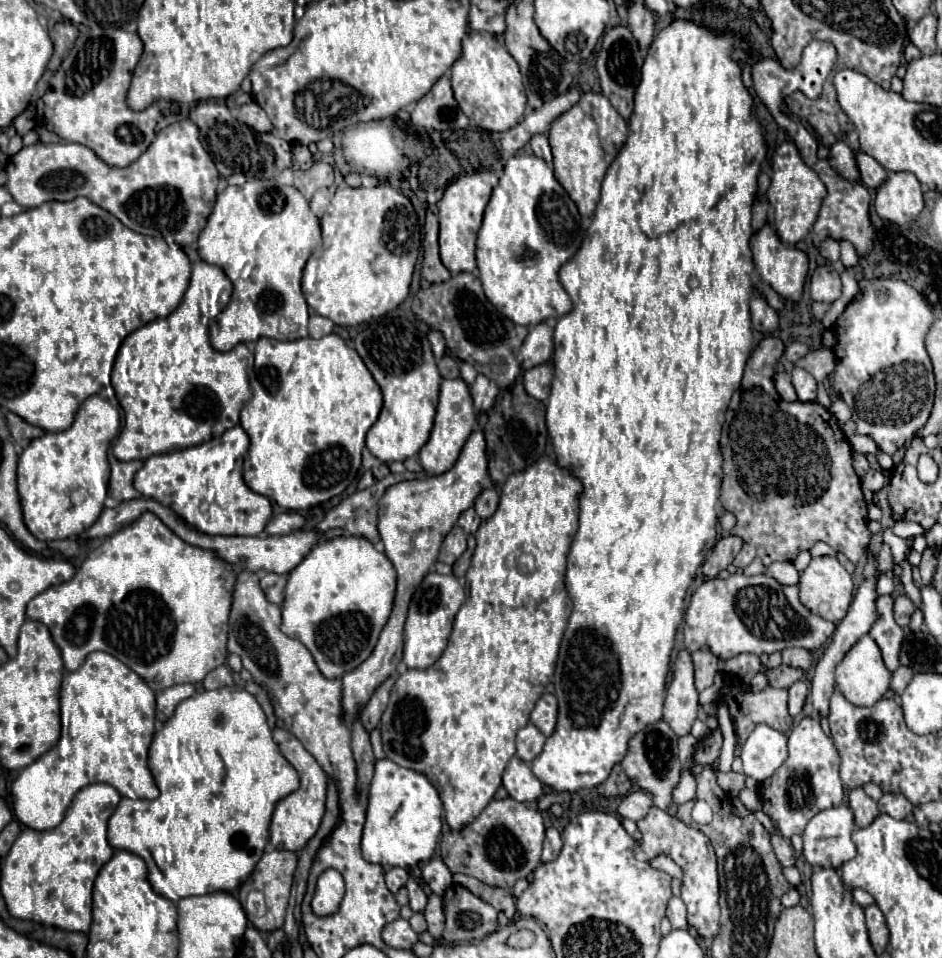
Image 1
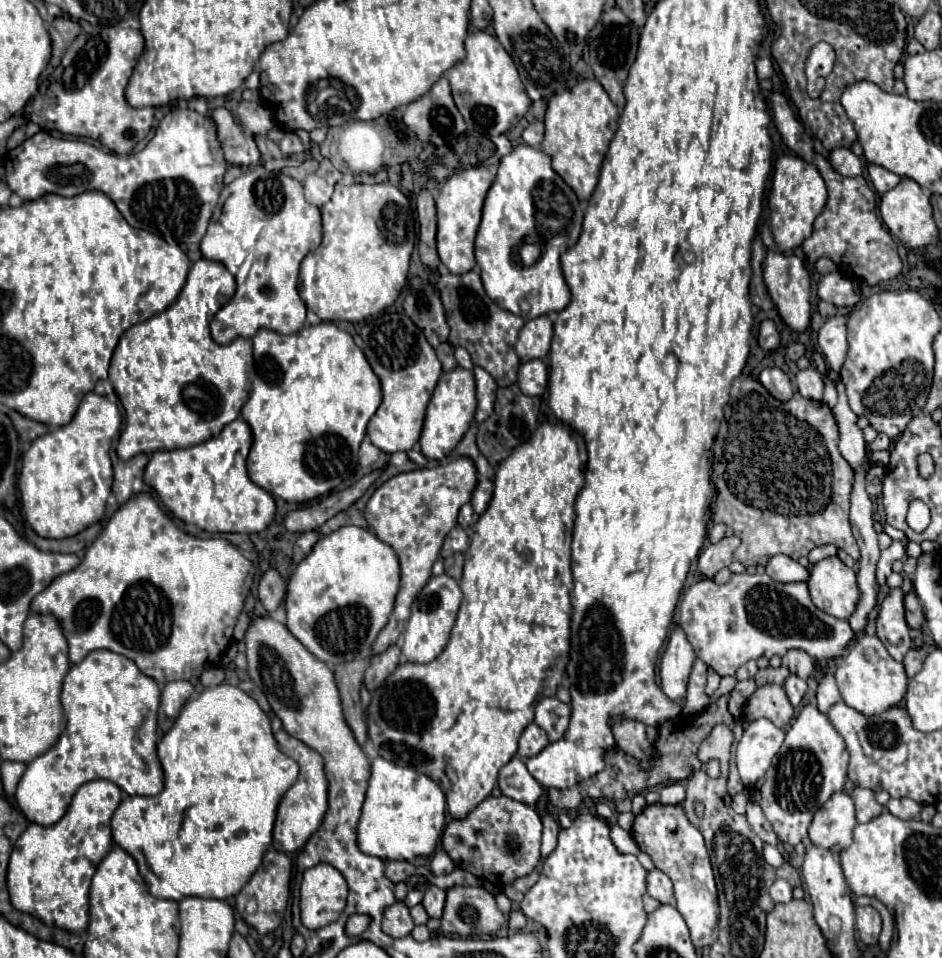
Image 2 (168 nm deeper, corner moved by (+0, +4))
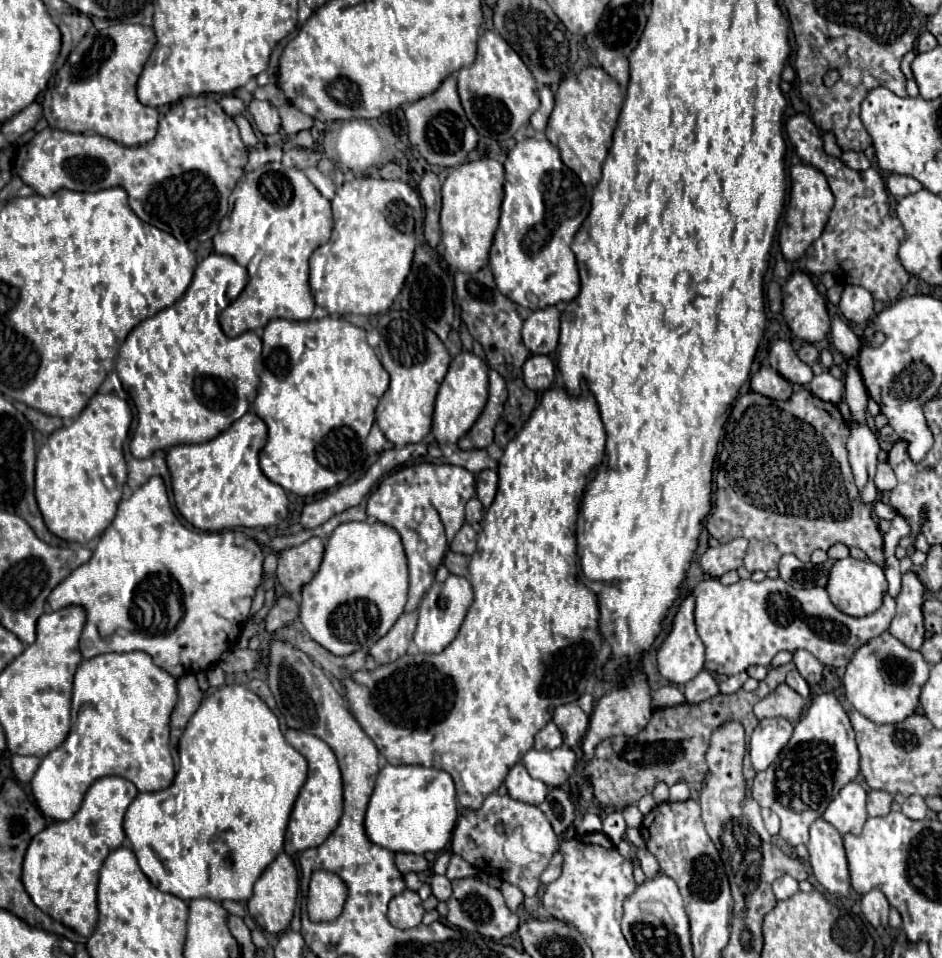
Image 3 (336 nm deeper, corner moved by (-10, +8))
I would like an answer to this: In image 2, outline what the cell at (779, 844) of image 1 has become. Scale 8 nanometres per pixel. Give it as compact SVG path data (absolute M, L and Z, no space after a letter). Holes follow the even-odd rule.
M748 801L746 819L748 819L750 827L754 829L754 833L756 833L764 843L770 843L770 845L776 845L776 843L778 843L778 837L776 837L772 825L770 825L768 819L764 817L762 809L760 809L756 803L752 803L752 801Z

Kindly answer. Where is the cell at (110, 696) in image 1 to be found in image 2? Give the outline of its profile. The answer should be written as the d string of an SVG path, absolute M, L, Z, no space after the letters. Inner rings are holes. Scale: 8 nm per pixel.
M112 651L88 653L84 661L70 667L61 703L66 715L64 735L52 749L28 763L16 789L16 803L30 823L58 823L76 789L92 779L108 779L128 795L158 795L164 789L156 755L160 687L134 661Z

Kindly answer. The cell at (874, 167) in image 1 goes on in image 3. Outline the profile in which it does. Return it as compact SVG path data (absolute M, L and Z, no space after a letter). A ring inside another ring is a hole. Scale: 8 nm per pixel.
M890 173L890 175L888 175L886 187L888 187L888 191L890 191L894 197L904 197L904 195L908 195L908 193L916 193L916 191L922 189L920 181L916 181L914 177L896 175L896 173Z

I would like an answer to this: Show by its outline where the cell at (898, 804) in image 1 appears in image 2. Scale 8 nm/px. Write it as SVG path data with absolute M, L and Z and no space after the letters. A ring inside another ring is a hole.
M902 797L902 799L890 799L890 803L886 805L886 809L900 817L900 819L916 819L920 815L920 805L908 797Z

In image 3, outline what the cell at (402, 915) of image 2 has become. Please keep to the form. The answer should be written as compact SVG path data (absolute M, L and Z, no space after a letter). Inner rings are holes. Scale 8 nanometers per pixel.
M406 889L404 893L396 895L390 901L388 907L388 921L398 927L398 929L412 929L416 925L422 923L422 915L424 915L424 907L422 907L422 899L418 897L418 893Z

